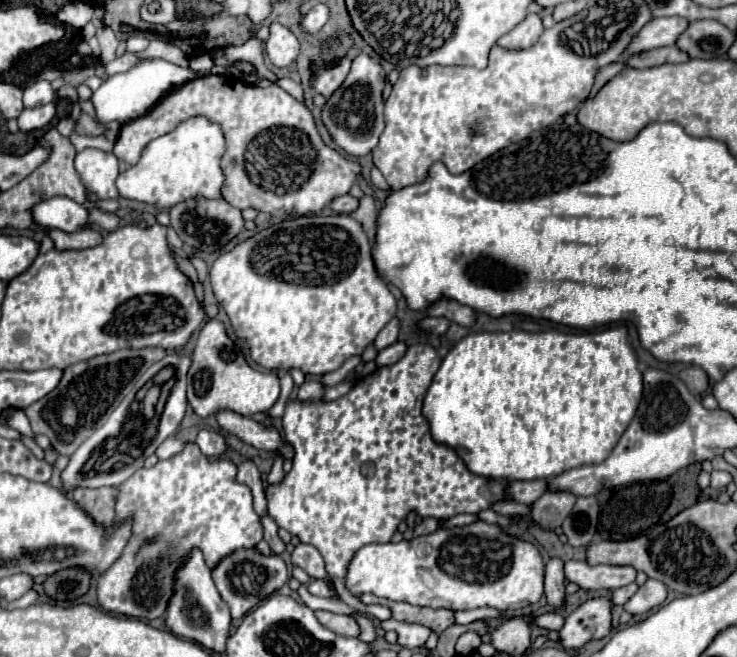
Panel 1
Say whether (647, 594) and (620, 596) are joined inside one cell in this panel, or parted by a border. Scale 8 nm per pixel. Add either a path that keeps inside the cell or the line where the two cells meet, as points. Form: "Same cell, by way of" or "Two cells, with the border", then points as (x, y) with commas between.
Two cells, with the border (621, 608), (639, 589), (639, 586)

